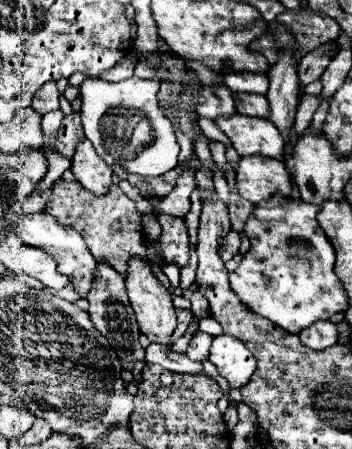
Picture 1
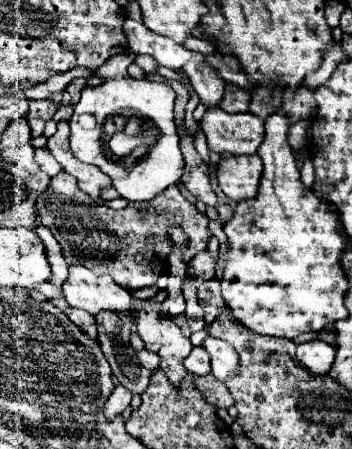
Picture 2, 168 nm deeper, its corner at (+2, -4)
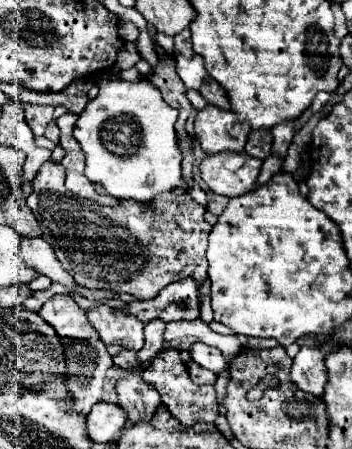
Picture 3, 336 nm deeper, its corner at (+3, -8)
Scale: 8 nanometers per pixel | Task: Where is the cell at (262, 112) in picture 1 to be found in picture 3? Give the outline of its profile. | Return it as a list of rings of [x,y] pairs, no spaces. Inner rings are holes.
[[[206,78],[206,82],[200,88],[200,94],[204,96],[204,100],[208,104],[214,104],[214,106],[218,106],[222,110],[230,110],[228,96],[226,96],[226,92],[222,90],[222,86],[214,78]]]

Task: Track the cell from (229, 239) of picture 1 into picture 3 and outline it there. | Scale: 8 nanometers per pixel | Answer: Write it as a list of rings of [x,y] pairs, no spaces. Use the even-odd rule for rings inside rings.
[[[184,278],[168,284],[152,300],[134,300],[128,304],[126,312],[138,316],[138,320],[162,318],[164,322],[172,320],[196,320],[200,318],[198,308],[198,286],[194,278]]]

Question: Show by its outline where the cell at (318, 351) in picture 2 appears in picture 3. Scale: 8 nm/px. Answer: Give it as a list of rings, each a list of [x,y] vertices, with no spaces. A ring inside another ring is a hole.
[[[300,348],[292,364],[290,380],[304,392],[322,396],[324,384],[328,380],[326,366],[324,366],[324,352],[318,348]]]

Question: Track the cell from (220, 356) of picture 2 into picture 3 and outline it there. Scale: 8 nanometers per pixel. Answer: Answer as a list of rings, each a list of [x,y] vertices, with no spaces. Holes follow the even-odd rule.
[[[196,342],[192,348],[190,348],[190,356],[194,362],[198,362],[202,368],[208,368],[216,374],[220,374],[224,368],[226,368],[226,358],[224,354],[218,350],[218,348],[212,348],[212,346],[206,346],[204,342]]]

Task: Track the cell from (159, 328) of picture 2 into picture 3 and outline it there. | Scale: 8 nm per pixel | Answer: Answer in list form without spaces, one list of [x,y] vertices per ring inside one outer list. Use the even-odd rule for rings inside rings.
[[[166,348],[162,350],[156,358],[152,358],[150,366],[144,368],[142,378],[148,384],[154,384],[154,388],[160,392],[162,396],[162,404],[182,422],[182,424],[190,424],[190,422],[214,422],[218,418],[218,398],[216,398],[216,388],[214,384],[206,384],[206,386],[198,386],[190,380],[188,376],[188,368],[180,358],[180,350],[176,348]]]

